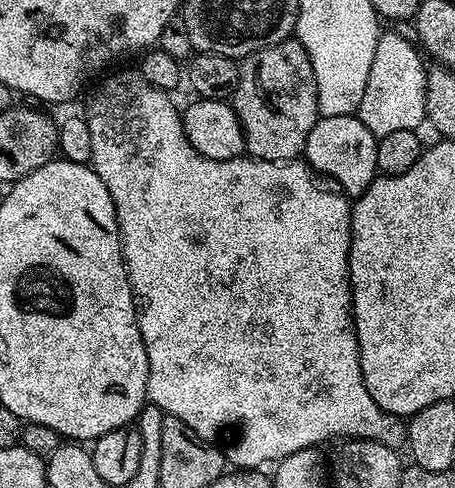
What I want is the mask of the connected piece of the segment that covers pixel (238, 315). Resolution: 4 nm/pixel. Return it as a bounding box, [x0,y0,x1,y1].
[85,70,407,469]

